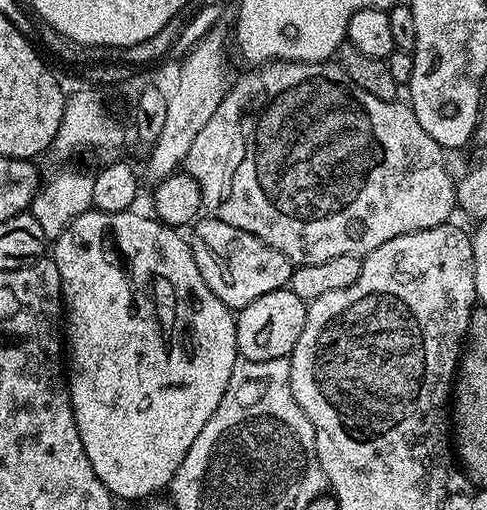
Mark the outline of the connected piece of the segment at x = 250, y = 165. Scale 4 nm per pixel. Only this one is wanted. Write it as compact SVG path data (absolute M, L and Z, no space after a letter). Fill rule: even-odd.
M338 61L325 62L264 62L256 65L248 74L234 79L233 85L221 100L217 112L209 116L209 124L197 132L193 146L189 148L187 157L182 162L185 173L197 180L197 188L201 188L201 200L206 213L225 224L233 224L233 228L241 228L241 232L249 232L269 248L277 248L295 266L305 264L321 264L321 260L333 260L333 256L349 256L358 254L366 256L373 253L381 244L389 244L397 236L405 236L409 232L421 232L434 226L442 226L448 221L451 213L456 213L455 184L447 171L445 151L442 146L421 128L417 116L406 101L386 102L353 84Z

